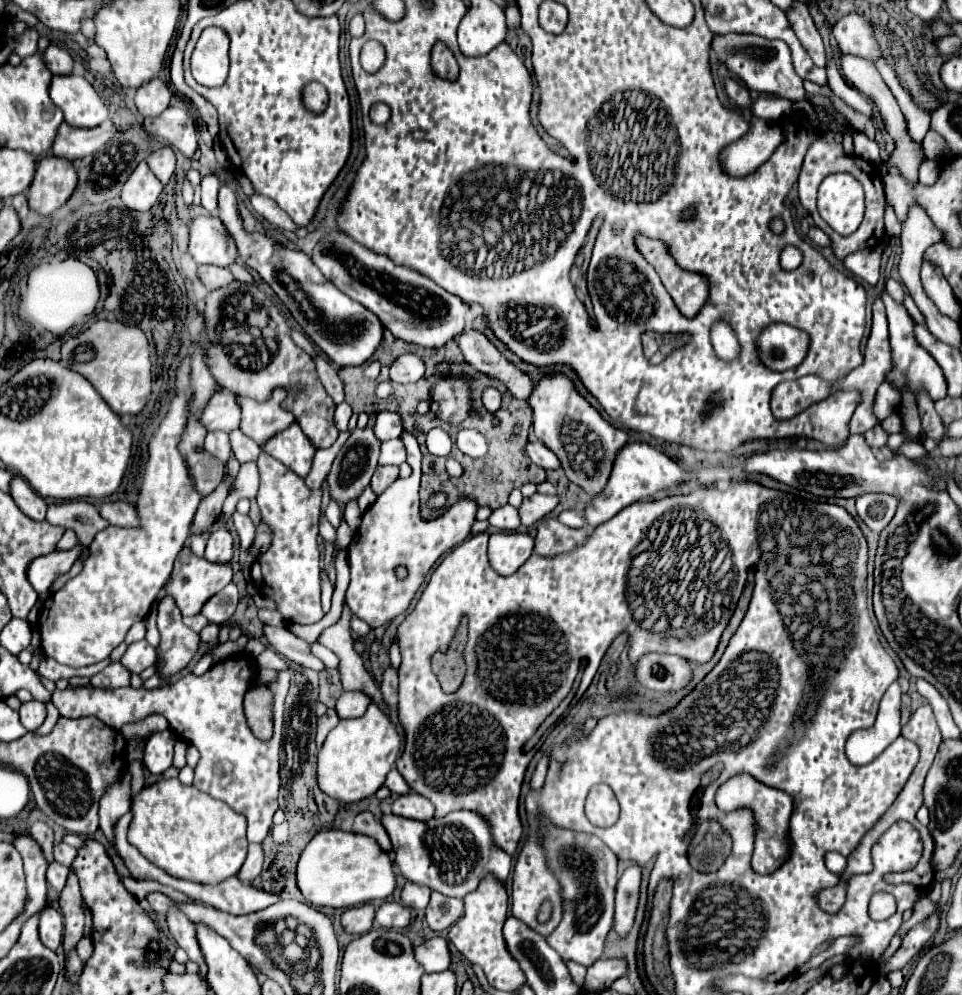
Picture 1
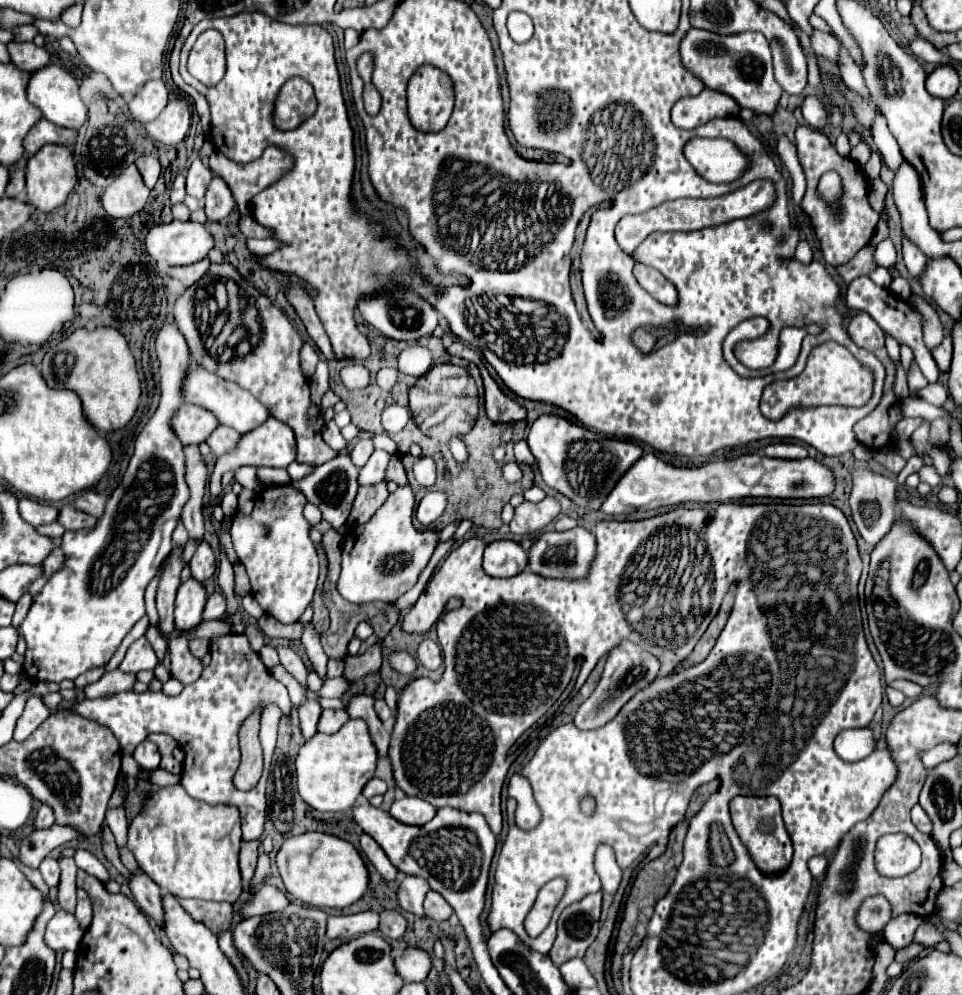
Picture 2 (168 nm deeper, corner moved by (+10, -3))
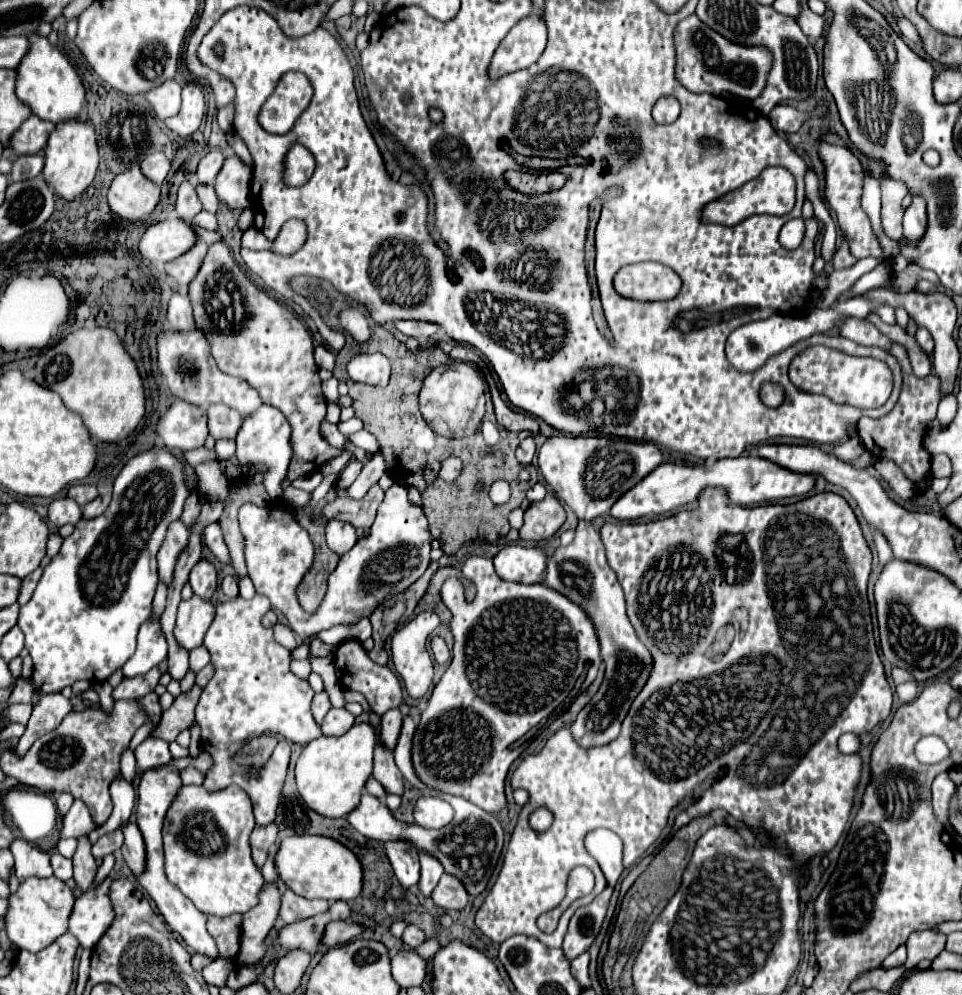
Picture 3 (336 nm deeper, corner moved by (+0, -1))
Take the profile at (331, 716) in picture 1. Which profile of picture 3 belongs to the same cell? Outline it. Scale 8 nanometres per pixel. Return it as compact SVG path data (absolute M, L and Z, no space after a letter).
M326 691L314 695L314 699L312 699L312 715L314 715L316 723L322 723L324 715L330 711L330 707L332 707L332 705L330 705L330 699L328 699Z

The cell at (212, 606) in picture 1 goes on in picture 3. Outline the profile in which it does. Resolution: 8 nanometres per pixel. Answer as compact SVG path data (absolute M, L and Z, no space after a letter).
M226 575L222 579L222 591L224 591L226 597L236 597L238 595L238 583L236 583L234 575Z

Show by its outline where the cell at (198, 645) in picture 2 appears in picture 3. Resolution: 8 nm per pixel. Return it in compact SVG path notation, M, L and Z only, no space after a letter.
M198 647L190 653L190 671L198 673L202 667L206 667L210 663L210 655L206 647Z

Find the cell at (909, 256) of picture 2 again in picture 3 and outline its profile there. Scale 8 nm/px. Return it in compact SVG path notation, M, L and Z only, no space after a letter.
M912 197L912 205L904 213L904 237L920 239L926 231L926 201Z

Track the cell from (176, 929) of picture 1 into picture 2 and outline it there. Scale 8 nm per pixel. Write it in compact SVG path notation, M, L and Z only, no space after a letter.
M138 871L138 873L132 873L130 891L132 891L136 903L140 905L140 909L146 915L150 915L162 927L164 909L162 909L162 891L160 891L160 887L144 871Z

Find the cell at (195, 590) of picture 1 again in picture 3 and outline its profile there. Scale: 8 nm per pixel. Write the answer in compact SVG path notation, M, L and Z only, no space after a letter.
M196 595L188 601L182 601L178 607L178 617L174 627L174 639L178 647L186 651L200 647L212 623L212 617L214 617L214 607L210 601L204 601Z

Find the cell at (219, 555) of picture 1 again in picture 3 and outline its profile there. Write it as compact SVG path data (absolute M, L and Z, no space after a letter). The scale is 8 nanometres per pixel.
M200 559L196 563L196 567L192 569L188 583L190 583L194 595L198 595L198 597L202 597L202 599L208 601L208 599L212 599L212 595L216 591L216 585L218 585L216 569L206 559Z

